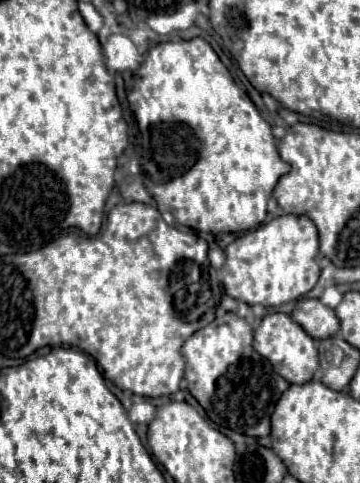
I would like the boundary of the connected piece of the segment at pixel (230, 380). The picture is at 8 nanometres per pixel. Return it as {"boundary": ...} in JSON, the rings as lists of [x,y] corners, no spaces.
{"boundary":[[[233,312],[217,316],[209,326],[197,330],[185,340],[181,348],[185,368],[180,387],[188,388],[213,424],[231,428],[245,436],[261,438],[269,436],[269,418],[289,384],[277,372],[273,372],[271,364],[263,362],[263,358],[253,350],[251,342],[253,328],[247,324],[247,320]]]}

